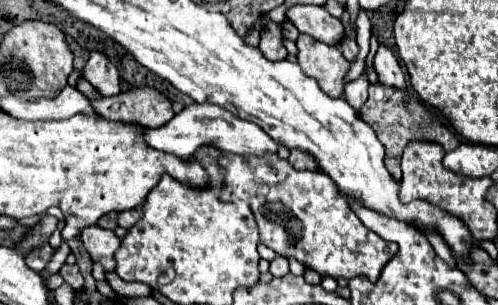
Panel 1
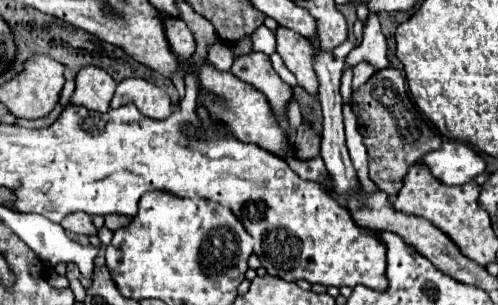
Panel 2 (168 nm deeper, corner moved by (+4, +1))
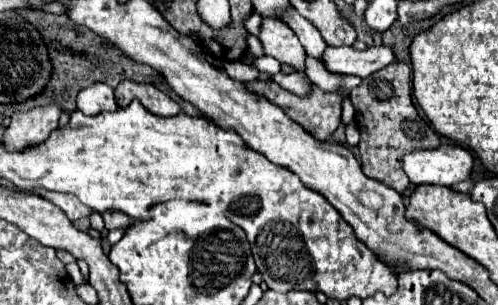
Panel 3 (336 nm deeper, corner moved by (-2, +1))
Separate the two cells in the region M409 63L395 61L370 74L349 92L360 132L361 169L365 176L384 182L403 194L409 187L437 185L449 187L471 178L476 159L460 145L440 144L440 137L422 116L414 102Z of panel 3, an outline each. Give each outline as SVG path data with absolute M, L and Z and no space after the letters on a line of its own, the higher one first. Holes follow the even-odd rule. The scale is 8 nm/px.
M395 61L362 79L361 84L349 92L355 111L356 128L360 132L360 143L357 147L360 151L362 172L401 194L412 186L402 170L402 156L407 152L433 150L441 143L437 132L427 123L414 102L412 78L411 65Z
M439 144L433 150L407 152L402 156L402 170L412 187L449 187L468 181L475 162L473 153L460 145Z

